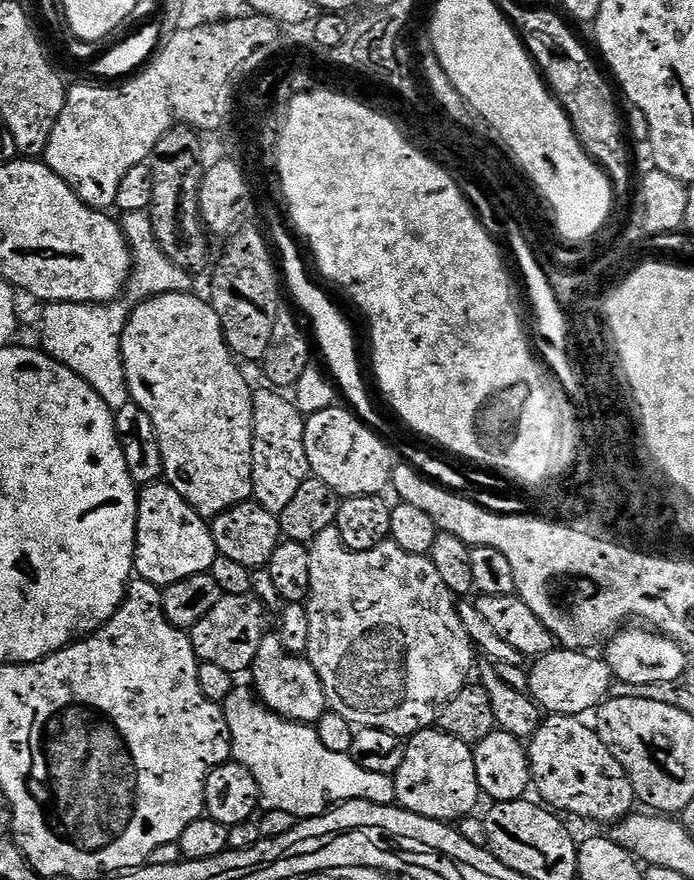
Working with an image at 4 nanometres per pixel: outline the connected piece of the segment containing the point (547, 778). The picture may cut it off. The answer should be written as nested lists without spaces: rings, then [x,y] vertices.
[[[559,714],[541,719],[539,730],[532,735],[526,748],[530,780],[534,792],[536,788],[541,796],[539,799],[549,809],[560,814],[568,811],[584,820],[601,820],[608,824],[624,815],[627,817],[633,811],[632,804],[637,803],[636,792],[615,752],[602,742],[595,727],[588,725],[587,728],[584,722],[580,718]]]

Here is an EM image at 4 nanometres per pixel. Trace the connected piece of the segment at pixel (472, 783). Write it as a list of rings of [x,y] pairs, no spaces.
[[[433,726],[416,732],[407,737],[404,746],[402,766],[394,773],[396,786],[395,803],[408,812],[418,814],[422,818],[443,820],[445,822],[460,822],[476,808],[476,803],[482,800],[480,784],[476,780],[476,754],[473,745],[462,742],[450,734]]]

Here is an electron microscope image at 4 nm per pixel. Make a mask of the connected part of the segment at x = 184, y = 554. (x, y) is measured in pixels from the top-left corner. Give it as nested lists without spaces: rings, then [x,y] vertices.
[[[166,482],[143,485],[136,502],[134,572],[148,584],[167,586],[211,569],[218,553],[209,521]]]

